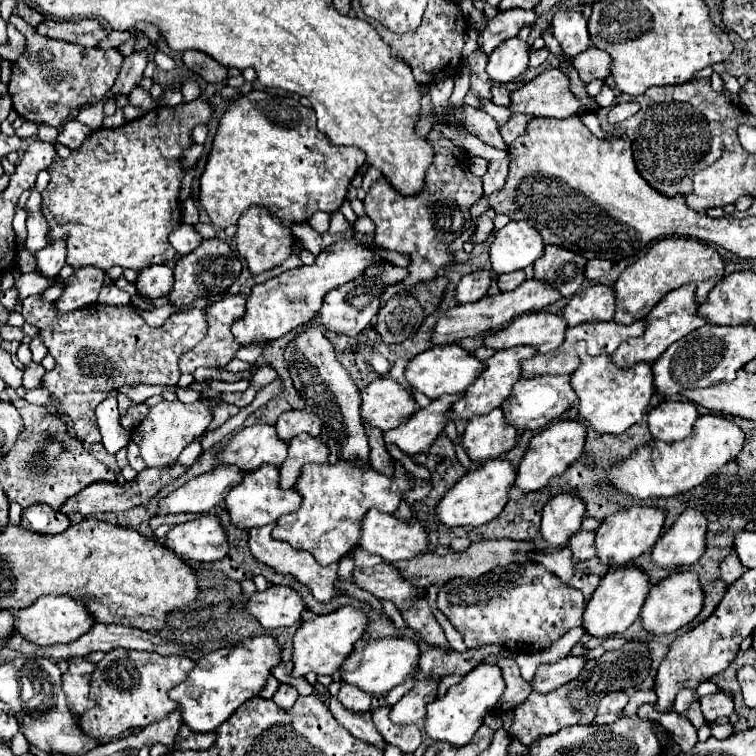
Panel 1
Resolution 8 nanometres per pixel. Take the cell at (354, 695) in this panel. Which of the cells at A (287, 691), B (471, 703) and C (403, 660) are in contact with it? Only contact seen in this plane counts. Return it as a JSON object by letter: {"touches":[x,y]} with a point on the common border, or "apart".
{"A":"apart","B":"apart","C":{"touches":[358,687]}}

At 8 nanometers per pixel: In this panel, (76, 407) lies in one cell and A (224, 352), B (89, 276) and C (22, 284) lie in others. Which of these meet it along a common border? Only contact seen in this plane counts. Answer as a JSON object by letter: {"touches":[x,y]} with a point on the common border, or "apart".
{"A":{"touches":[196,343]},"B":{"touches":[72,309]},"C":{"touches":[29,295]}}

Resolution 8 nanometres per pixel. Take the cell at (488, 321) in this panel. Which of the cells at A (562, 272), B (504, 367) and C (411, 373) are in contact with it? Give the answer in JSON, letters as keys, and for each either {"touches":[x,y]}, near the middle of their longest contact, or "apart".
{"A":{"touches":[551,285]},"B":"apart","C":{"touches":[445,344]}}

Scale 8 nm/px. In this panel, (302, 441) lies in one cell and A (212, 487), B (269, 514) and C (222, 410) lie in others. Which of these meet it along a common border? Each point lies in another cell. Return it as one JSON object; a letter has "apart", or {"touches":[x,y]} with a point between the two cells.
{"A":"apart","B":{"touches":[278,483]},"C":"apart"}

